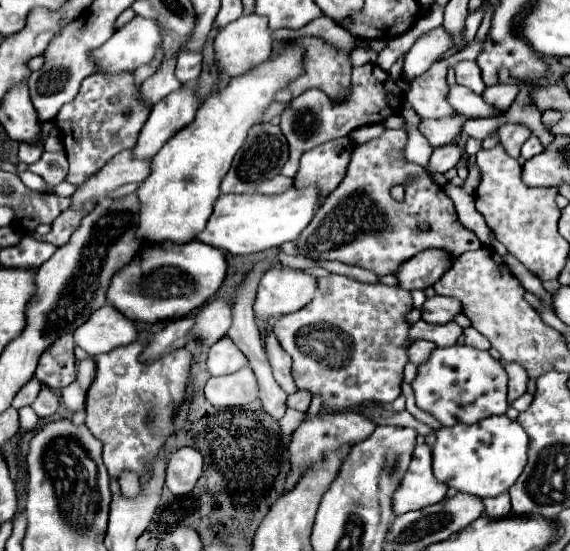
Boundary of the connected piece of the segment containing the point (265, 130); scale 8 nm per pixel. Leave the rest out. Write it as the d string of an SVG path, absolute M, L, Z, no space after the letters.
M258 124L250 130L248 140L244 142L244 146L238 150L238 154L234 156L232 168L228 170L226 178L222 180L222 194L254 194L256 186L260 182L266 182L270 178L274 178L276 174L280 174L284 162L288 160L288 142L284 138L284 134L280 132L278 126L270 126L270 124Z

